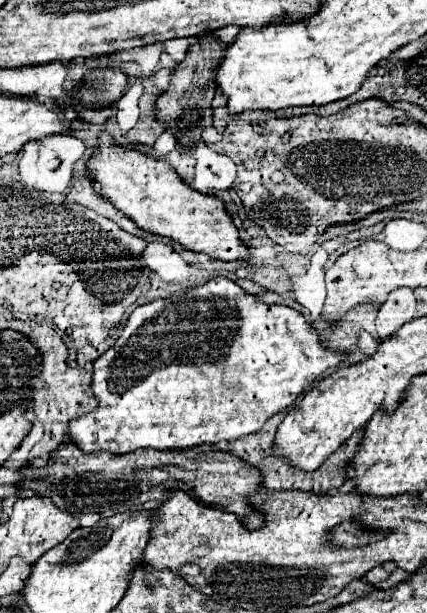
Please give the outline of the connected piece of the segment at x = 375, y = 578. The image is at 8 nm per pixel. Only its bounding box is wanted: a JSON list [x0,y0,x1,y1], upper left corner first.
[367,561,397,585]

